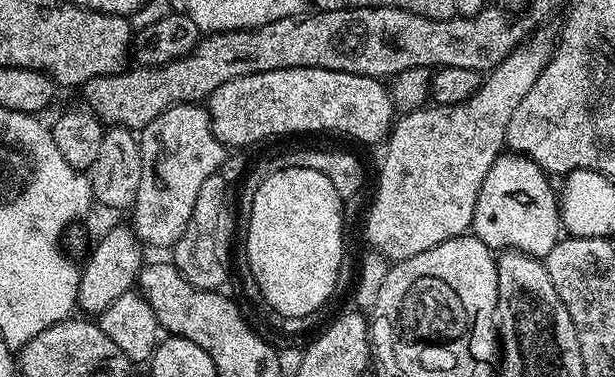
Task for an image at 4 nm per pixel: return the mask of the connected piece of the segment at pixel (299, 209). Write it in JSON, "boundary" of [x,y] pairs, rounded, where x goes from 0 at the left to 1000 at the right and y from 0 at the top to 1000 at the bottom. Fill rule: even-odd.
{"boundary":[[[457,448],[424,480],[416,520],[411,523],[410,565],[398,610],[398,695],[405,703],[408,732],[416,740],[426,798],[449,825],[449,838],[496,841],[512,822],[527,820],[533,812],[538,780],[553,759],[548,729],[554,676],[561,663],[558,538],[548,501],[541,501],[541,488],[535,483],[535,469],[528,469],[528,459],[515,459],[515,448]]]}

